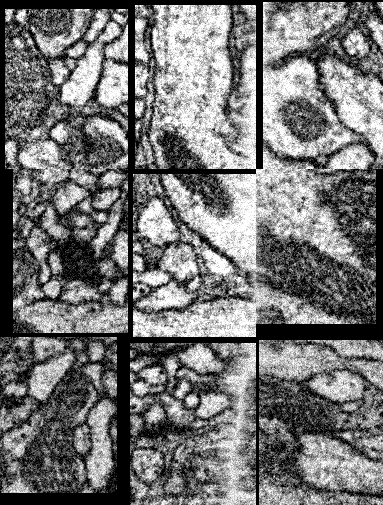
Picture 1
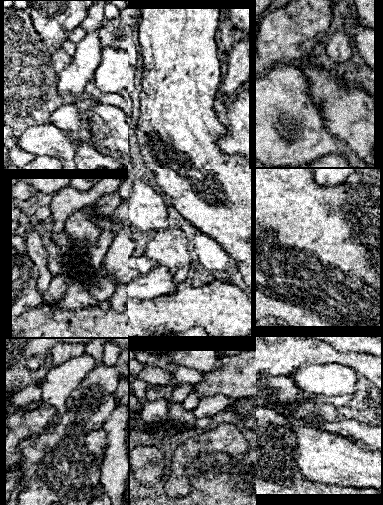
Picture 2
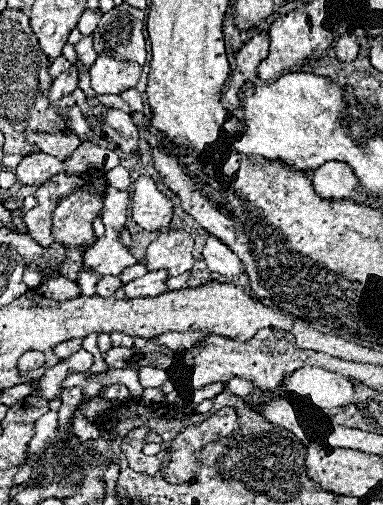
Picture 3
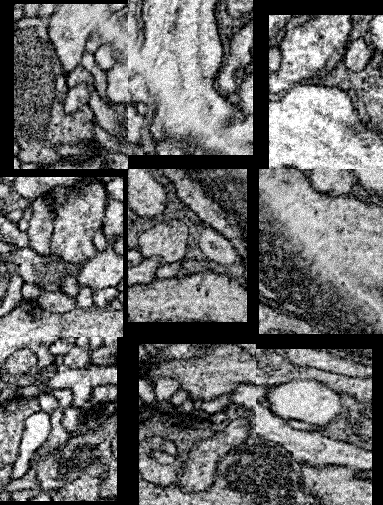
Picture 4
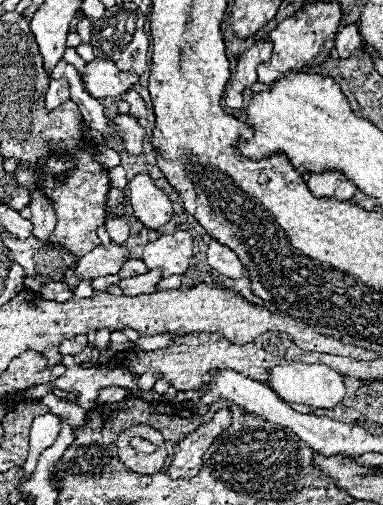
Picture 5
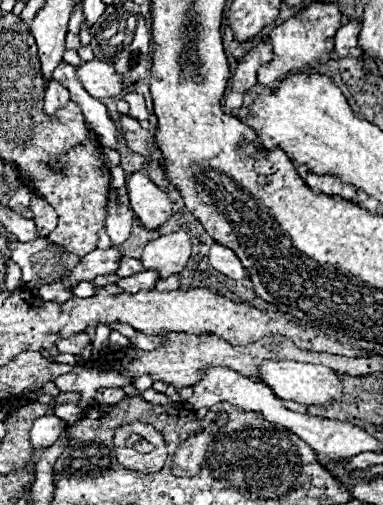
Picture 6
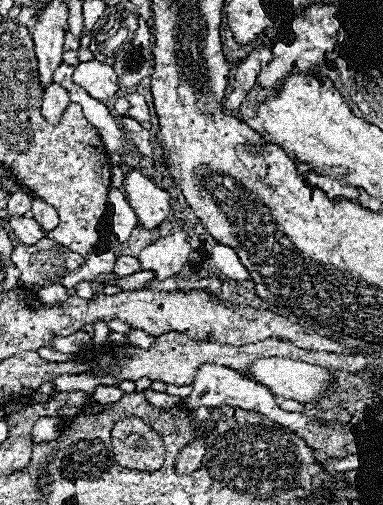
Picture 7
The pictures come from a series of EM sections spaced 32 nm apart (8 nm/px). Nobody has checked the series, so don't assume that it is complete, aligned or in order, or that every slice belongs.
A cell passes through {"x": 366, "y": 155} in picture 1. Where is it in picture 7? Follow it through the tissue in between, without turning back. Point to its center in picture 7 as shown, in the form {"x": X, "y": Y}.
{"x": 332, "y": 187}

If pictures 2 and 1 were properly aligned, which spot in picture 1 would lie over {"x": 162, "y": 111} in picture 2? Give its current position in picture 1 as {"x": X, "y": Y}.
{"x": 175, "y": 114}

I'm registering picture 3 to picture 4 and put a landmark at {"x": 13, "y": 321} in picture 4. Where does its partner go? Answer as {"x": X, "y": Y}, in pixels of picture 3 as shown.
{"x": 14, "y": 309}

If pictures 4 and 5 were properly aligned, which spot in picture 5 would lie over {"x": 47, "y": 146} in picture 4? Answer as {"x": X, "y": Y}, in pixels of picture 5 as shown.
{"x": 30, "y": 139}

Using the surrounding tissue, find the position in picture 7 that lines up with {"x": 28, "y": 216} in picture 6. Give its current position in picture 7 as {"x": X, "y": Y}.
{"x": 28, "y": 216}

